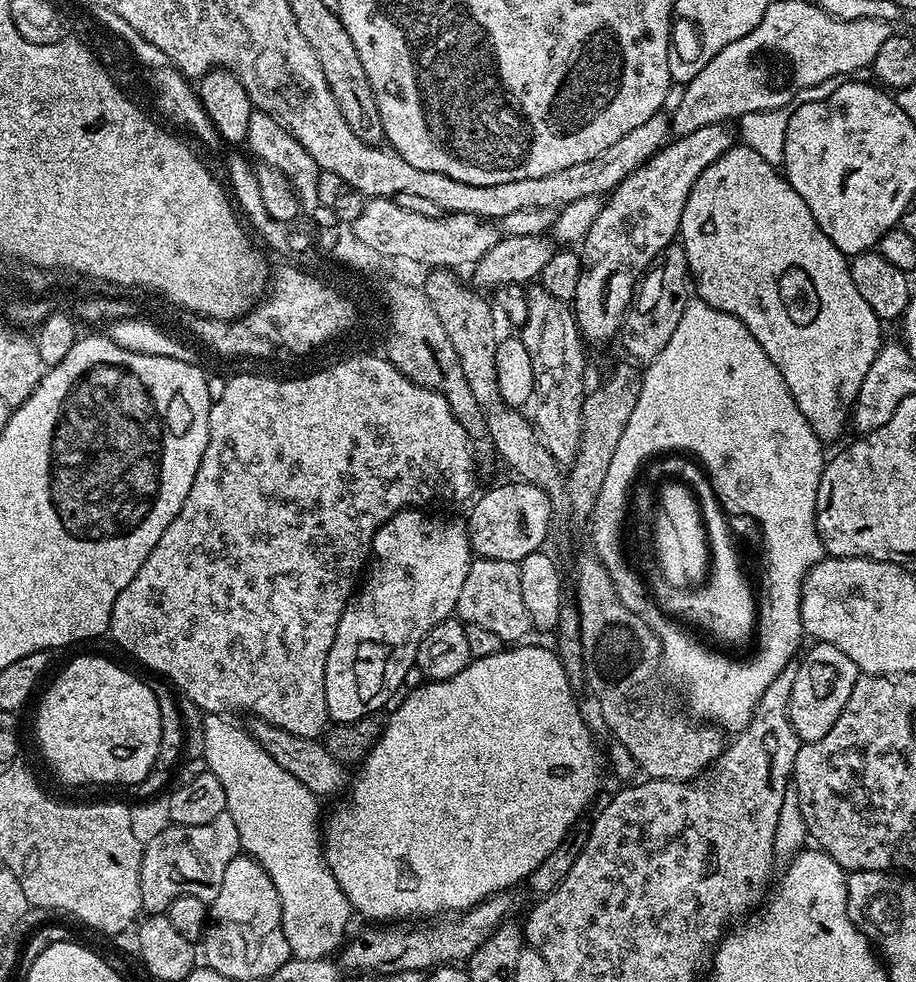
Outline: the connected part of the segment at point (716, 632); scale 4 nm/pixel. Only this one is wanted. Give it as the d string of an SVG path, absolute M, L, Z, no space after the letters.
M672 454L667 460L673 474L676 475L673 477L678 478L679 483L688 485L700 508L700 514L704 517L704 536L708 540L708 570L703 581L695 586L675 590L664 586L660 596L658 592L660 609L669 618L675 618L693 629L696 627L698 631L705 632L700 634L709 641L717 640L712 641L717 645L744 644L751 636L753 639L754 629L758 624L758 600L754 595L753 581L752 584L748 581L748 576L740 565L740 556L736 553L732 532L724 525L725 509L712 489L711 480L702 474L701 465L695 459L684 454Z

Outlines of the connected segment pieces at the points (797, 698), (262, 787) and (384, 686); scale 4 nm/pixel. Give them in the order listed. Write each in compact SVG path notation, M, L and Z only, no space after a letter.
M816 642L811 646L813 648L808 653L805 651L796 664L794 690L790 690L788 703L790 722L801 742L820 740L830 734L830 726L838 722L838 714L842 714L850 698L850 690L854 690L858 679L856 664L850 662L850 658L846 658L846 654L842 654L836 644Z
M224 714L205 715L203 757L208 763L208 771L218 778L218 782L222 782L222 790L226 790L226 815L234 822L234 826L238 826L241 849L259 860L266 874L270 874L274 890L278 890L278 902L282 906L282 930L286 934L292 956L297 960L331 957L345 943L344 931L348 928L348 919L353 919L354 913L346 894L342 894L342 886L338 886L324 860L322 816L320 820L320 808L316 805L319 804L318 797L306 790L306 786L302 786L294 774L282 770L282 766L278 766L278 762L274 762L274 758L270 758L262 746L258 746L247 727L239 728L228 720L231 719Z
M424 510L396 512L374 534L371 551L374 559L367 569L366 579L363 581L363 584L365 583L364 589L362 589L362 584L359 591L355 593L354 599L344 607L344 613L338 622L338 634L334 634L334 646L330 646L330 654L326 658L326 706L328 707L329 721L337 724L353 724L356 720L369 716L371 712L380 712L383 709L383 704L403 686L408 671L413 671L416 668L416 655L422 638L426 638L426 634L430 634L430 630L434 630L434 626L438 626L438 622L449 619L455 613L458 590L462 590L462 582L466 582L468 566L474 559L474 553L468 547L468 526L463 519L443 520L440 516L427 516L426 513L427 511Z

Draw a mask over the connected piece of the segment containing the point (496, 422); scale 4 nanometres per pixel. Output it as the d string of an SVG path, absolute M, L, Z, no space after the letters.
M437 268L427 274L429 276L422 281L422 287L428 301L434 306L434 314L438 314L438 322L442 322L442 330L446 330L446 338L450 338L458 353L458 362L462 362L462 374L466 374L466 383L470 390L474 390L474 399L488 417L488 439L492 441L495 455L499 459L501 456L520 475L517 477L523 483L538 486L549 498L563 497L566 492L566 476L562 465L552 457L550 450L546 450L546 446L542 446L531 419L521 409L509 408L502 394L498 394L498 374L494 371L494 354L498 343L497 317L494 315L493 305L489 301L487 304L480 297L483 295L479 291L471 287L464 288L455 271Z

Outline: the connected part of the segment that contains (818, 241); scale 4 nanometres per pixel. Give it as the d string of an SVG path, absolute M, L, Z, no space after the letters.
M743 146L731 148L729 152L722 154L722 158L718 158L713 164L706 166L706 170L702 170L698 182L694 182L694 186L686 198L686 210L682 210L678 240L684 245L688 271L694 281L695 295L710 306L714 306L714 310L722 310L726 314L737 316L743 322L746 330L750 330L750 334L754 334L758 346L762 346L762 350L766 350L770 362L774 362L774 366L778 366L798 410L802 410L806 422L810 422L816 437L821 442L838 439L844 424L846 428L852 404L856 401L859 388L862 387L862 378L866 378L870 366L874 363L874 358L878 358L880 353L882 322L874 314L874 310L870 310L868 303L862 299L862 294L858 294L858 289L854 287L854 278L850 278L848 269L849 257L845 256L842 250L838 250L838 246L834 246L834 242L830 242L830 238L826 238L826 234L822 234L822 226L818 226L818 222L814 222L814 214L810 214L810 206L806 206L806 202L802 202L802 198L794 190L794 186L790 186L788 179L781 175L777 165L766 162L766 158L754 154L754 150Z

